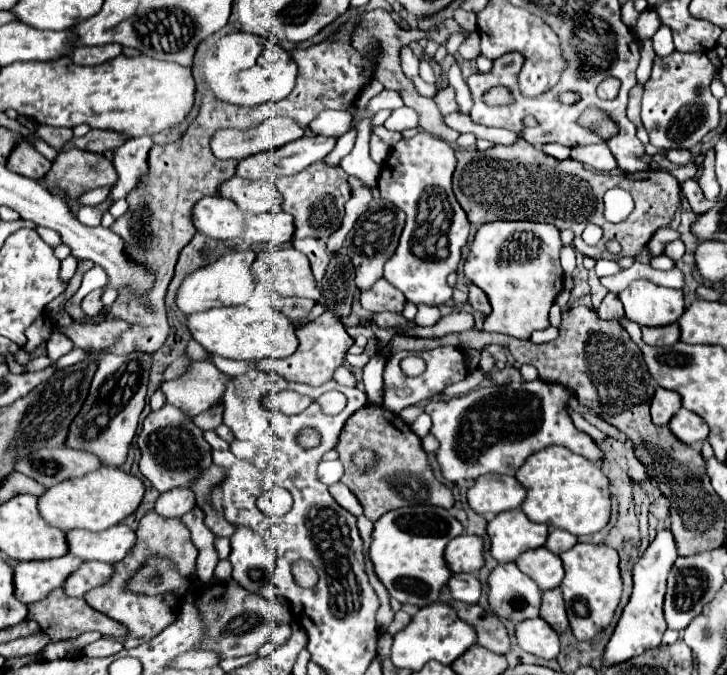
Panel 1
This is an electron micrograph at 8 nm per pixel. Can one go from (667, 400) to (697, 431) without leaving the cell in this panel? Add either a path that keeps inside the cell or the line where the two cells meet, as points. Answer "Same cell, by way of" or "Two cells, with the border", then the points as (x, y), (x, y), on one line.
Two cells, with the border (669, 425), (671, 418), (673, 418), (673, 416), (675, 416), (675, 414), (677, 414), (677, 412), (679, 412), (679, 410), (682, 407)

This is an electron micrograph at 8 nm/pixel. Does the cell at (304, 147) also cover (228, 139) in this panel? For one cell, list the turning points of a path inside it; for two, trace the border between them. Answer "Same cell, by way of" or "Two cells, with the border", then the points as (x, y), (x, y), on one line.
Two cells, with the border (239, 161), (253, 154), (279, 149), (281, 146), (294, 142), (304, 136)

